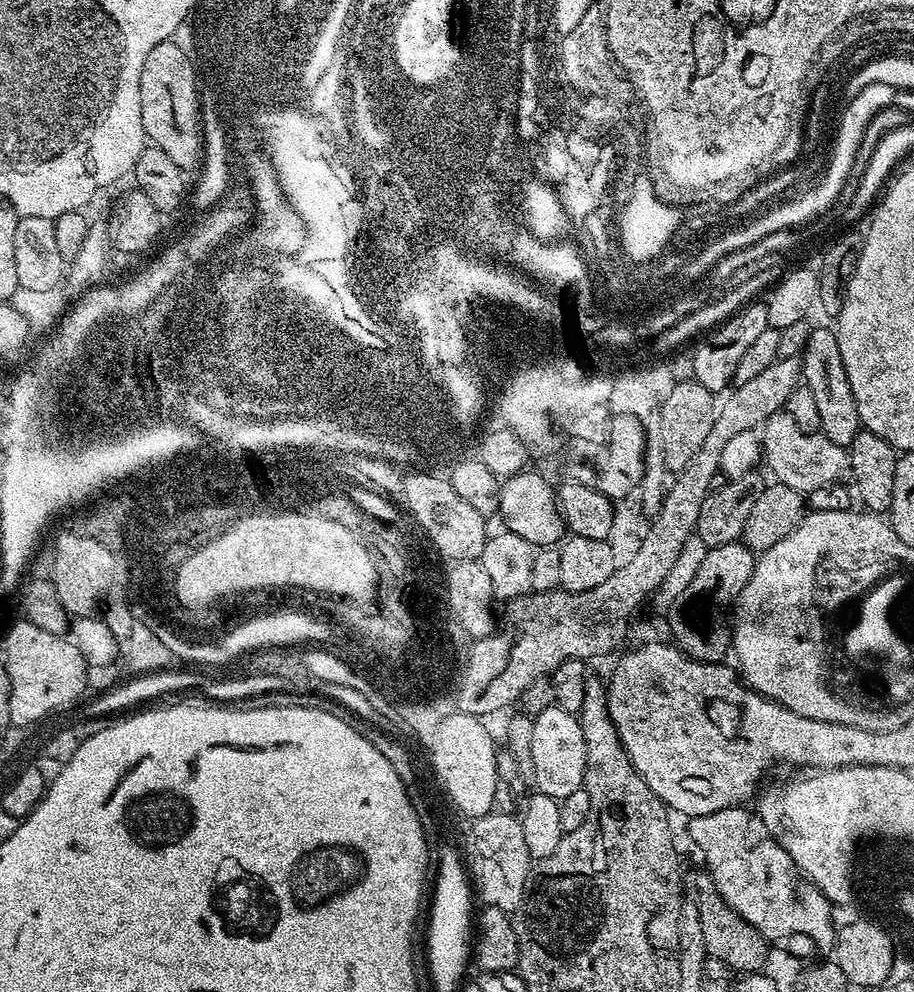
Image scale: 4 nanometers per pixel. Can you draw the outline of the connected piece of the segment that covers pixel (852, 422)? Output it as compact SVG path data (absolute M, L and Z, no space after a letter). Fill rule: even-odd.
M813 327L802 353L802 380L810 394L818 401L819 431L834 446L848 450L862 429L858 418L858 402L854 402L854 390L850 390L850 378L846 378L846 366L842 366L842 350L838 350L838 338L831 327Z

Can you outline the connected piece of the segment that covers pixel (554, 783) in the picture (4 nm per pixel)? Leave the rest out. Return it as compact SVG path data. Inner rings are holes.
M550 707L531 717L533 742L531 753L535 765L535 791L555 800L574 794L574 790L584 787L586 774L586 738L582 738L582 726L577 713L567 712L558 707Z

